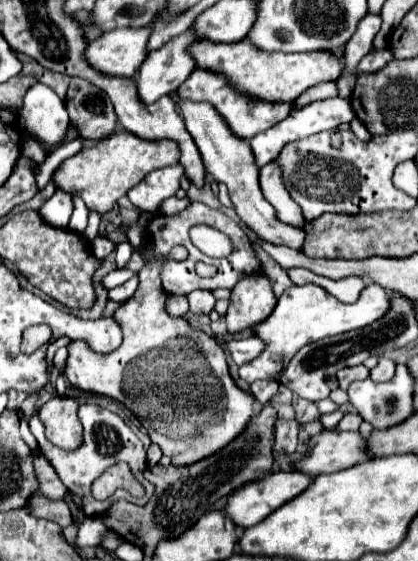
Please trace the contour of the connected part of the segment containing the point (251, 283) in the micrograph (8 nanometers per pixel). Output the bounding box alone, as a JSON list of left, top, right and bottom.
[225,271,277,333]

